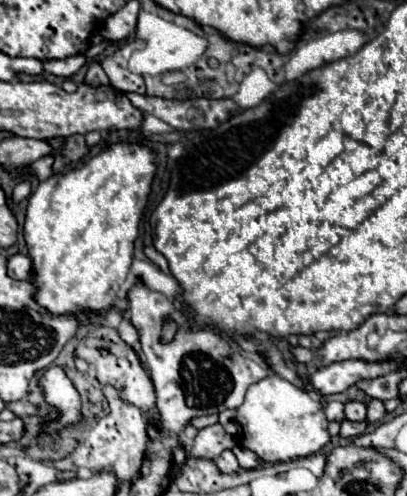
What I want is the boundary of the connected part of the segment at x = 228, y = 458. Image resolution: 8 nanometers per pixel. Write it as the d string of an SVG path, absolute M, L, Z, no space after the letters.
M224 451L216 461L214 461L220 469L220 473L226 473L226 475L234 475L240 471L240 465L238 465L238 459L234 457L232 451Z

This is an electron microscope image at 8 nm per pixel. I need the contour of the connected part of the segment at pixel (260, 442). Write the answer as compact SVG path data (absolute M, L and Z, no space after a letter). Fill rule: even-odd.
M270 373L256 385L250 385L246 393L248 395L238 407L236 415L236 421L242 427L238 429L236 439L238 443L242 443L242 447L248 447L266 463L282 463L314 455L322 451L330 441L324 407L322 403L314 401L304 389Z

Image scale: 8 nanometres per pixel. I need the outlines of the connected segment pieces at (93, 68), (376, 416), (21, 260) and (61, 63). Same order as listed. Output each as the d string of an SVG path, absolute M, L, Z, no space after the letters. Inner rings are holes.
M92 61L92 63L90 63L84 81L86 81L88 85L108 85L108 77L106 77L100 61Z
M370 399L370 401L366 401L366 405L368 405L368 417L366 417L368 419L368 425L378 423L386 415L384 405L378 399Z
M14 255L8 259L8 275L18 281L32 281L34 279L34 269L30 257L24 255Z
M72 55L66 59L50 59L43 62L45 72L58 77L72 77L76 75L86 63L84 55Z

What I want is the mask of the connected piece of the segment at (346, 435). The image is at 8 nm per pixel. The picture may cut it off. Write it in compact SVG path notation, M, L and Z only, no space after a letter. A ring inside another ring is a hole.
M344 419L344 421L342 421L342 429L340 429L340 437L342 437L342 439L354 439L354 437L362 435L362 433L366 431L366 427L368 427L366 421L354 423L354 421Z

